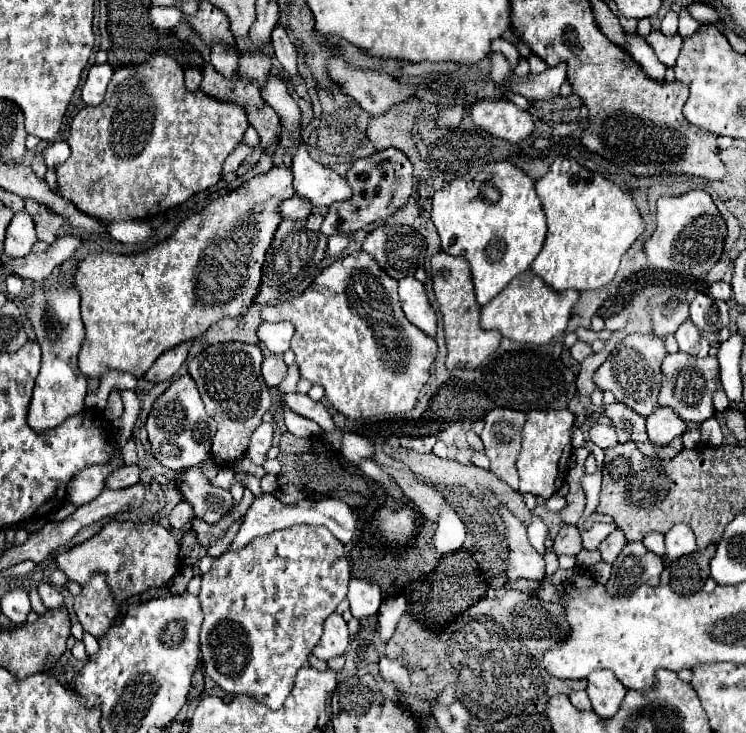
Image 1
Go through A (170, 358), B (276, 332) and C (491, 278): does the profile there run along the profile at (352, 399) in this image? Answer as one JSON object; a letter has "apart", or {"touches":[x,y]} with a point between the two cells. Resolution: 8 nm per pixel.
{"A":"apart","B":{"touches":[282,321]},"C":"apart"}

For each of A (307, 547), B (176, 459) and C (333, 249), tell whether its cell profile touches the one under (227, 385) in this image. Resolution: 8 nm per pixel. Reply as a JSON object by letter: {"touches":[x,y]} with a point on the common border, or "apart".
{"A":"apart","B":{"touches":[205,410]},"C":"apart"}

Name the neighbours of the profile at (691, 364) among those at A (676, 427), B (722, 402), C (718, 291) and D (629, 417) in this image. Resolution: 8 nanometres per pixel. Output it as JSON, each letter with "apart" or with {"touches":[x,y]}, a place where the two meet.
{"A":{"touches":[674,412]},"B":{"touches":[713,393]},"C":"apart","D":"apart"}

